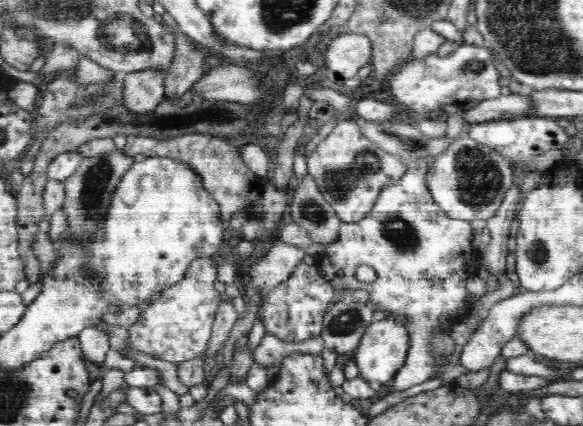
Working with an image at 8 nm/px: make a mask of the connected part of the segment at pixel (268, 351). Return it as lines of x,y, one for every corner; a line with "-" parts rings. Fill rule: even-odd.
266,334
252,354
254,365
267,373
280,366
291,354
306,353
320,356
324,350
325,345
320,336
299,342
287,342
278,336

